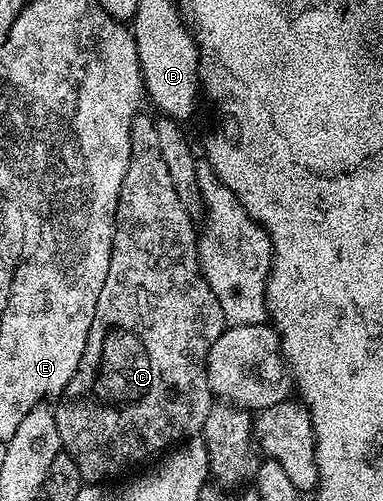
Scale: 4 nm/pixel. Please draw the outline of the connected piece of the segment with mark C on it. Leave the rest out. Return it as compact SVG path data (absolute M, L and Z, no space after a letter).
M146 111L136 113L131 128L131 150L129 151L129 171L125 171L125 183L121 183L121 195L115 212L115 234L111 244L109 259L109 275L105 275L105 287L101 287L101 295L97 295L97 311L93 315L93 323L89 327L89 339L85 343L85 351L81 355L81 363L67 384L64 399L55 409L57 431L61 435L63 449L75 460L81 471L84 482L103 483L115 479L118 473L126 471L130 465L151 457L154 453L162 454L170 450L176 443L184 439L194 438L202 434L205 419L209 419L209 411L213 404L211 385L207 382L207 356L211 344L220 337L225 328L221 303L217 295L209 287L209 283L199 271L199 251L197 248L197 225L187 209L177 197L177 187L173 187L173 178L169 175L169 166L161 156L161 143L157 140L156 118L150 117Z

